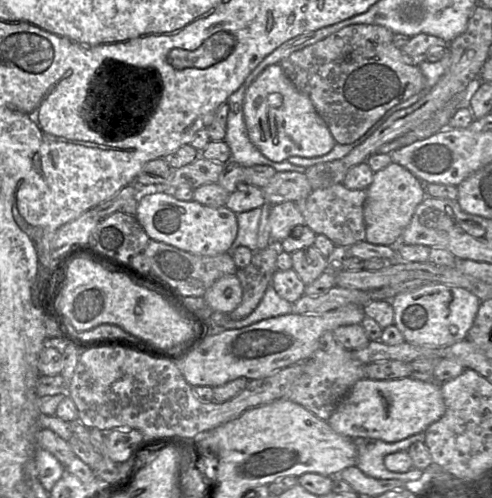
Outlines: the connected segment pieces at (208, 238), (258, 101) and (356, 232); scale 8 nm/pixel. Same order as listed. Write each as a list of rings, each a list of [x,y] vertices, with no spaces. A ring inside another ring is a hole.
[[[171,193],[140,195],[136,219],[149,239],[194,255],[216,256],[228,253],[238,234],[237,214],[226,206],[213,208],[194,200],[180,201]]]
[[[279,63],[266,67],[251,83],[245,93],[243,113],[251,143],[271,161],[282,162],[292,156],[304,158],[323,156],[336,144],[327,124],[316,111],[310,98],[294,86]]]
[[[339,183],[313,190],[306,198],[295,203],[304,217],[305,225],[316,235],[325,235],[335,246],[351,247],[366,240],[363,214],[366,198],[367,190],[349,190],[343,183]]]

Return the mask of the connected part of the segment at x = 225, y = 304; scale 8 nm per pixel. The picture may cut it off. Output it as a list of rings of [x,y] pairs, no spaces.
[[[236,274],[225,275],[218,279],[205,293],[203,298],[208,306],[216,311],[229,314],[240,305],[243,290]]]

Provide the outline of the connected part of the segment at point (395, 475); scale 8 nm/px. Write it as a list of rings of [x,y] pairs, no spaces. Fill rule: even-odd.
[[[424,432],[395,443],[370,438],[356,438],[353,441],[358,452],[356,467],[365,475],[375,479],[401,480],[404,482],[416,481],[422,477],[423,471],[415,467],[405,473],[391,472],[385,467],[384,458],[395,452],[408,451],[415,442],[424,442]]]

